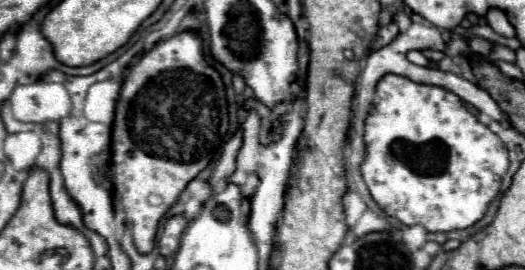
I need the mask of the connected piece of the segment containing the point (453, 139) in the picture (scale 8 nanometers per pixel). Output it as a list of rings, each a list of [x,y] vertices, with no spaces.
[[[388,74],[378,82],[374,110],[366,118],[364,140],[366,160],[362,176],[372,198],[388,216],[398,218],[406,226],[420,224],[428,232],[450,232],[476,224],[500,192],[502,176],[508,170],[508,150],[502,140],[472,116],[458,96],[396,74]]]

